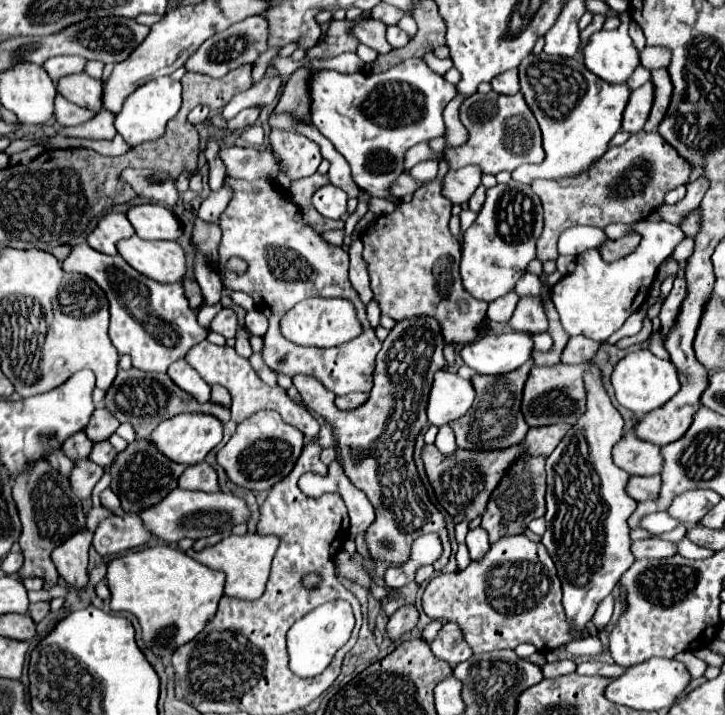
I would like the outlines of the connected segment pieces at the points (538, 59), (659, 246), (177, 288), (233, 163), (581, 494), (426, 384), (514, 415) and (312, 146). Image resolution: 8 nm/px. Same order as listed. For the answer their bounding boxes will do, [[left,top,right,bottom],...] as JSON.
[[513,55,631,184],[551,219,685,341],[63,243,209,373],[219,147,277,179],[541,365,637,639],[293,317,451,571],[451,359,533,451],[271,129,323,181]]

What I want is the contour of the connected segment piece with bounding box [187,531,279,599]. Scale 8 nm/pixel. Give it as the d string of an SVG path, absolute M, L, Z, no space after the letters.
M247 531L245 535L229 535L227 539L219 541L217 545L205 547L199 553L195 553L193 549L189 549L187 553L193 555L199 563L203 563L211 569L219 569L227 575L225 595L239 597L239 599L259 599L265 591L265 583L269 579L269 567L271 567L273 555L277 551L277 545L279 545L279 537Z

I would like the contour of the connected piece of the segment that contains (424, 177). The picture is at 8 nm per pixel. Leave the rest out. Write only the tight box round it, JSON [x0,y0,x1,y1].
[411,159,437,183]

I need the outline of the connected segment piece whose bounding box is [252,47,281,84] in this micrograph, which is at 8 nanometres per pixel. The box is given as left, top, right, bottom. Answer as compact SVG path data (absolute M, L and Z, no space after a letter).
M280 47L269 48L253 62L252 79L254 84L262 79L267 69L266 65L277 55L280 49Z

